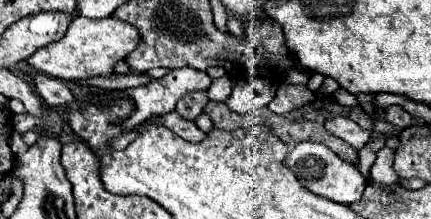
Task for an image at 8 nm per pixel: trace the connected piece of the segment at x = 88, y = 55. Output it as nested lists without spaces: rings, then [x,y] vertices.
[[[76,16],[66,34],[40,50],[36,50],[30,60],[26,60],[34,70],[60,78],[60,80],[86,80],[92,76],[110,76],[114,74],[116,62],[124,60],[136,46],[140,44],[140,34],[136,32],[136,26],[126,24],[118,18],[102,18],[102,20],[90,20],[84,16]]]

